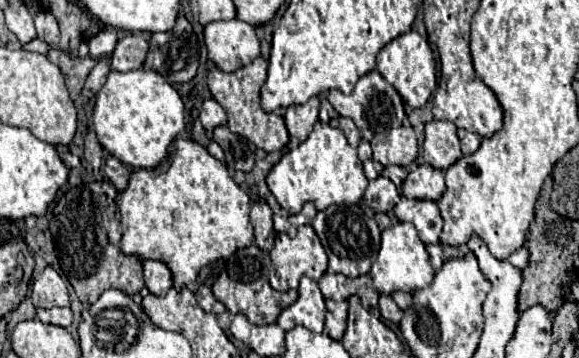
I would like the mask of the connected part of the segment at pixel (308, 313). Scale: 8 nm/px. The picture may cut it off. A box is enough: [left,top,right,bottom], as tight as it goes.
[277,277,325,333]

